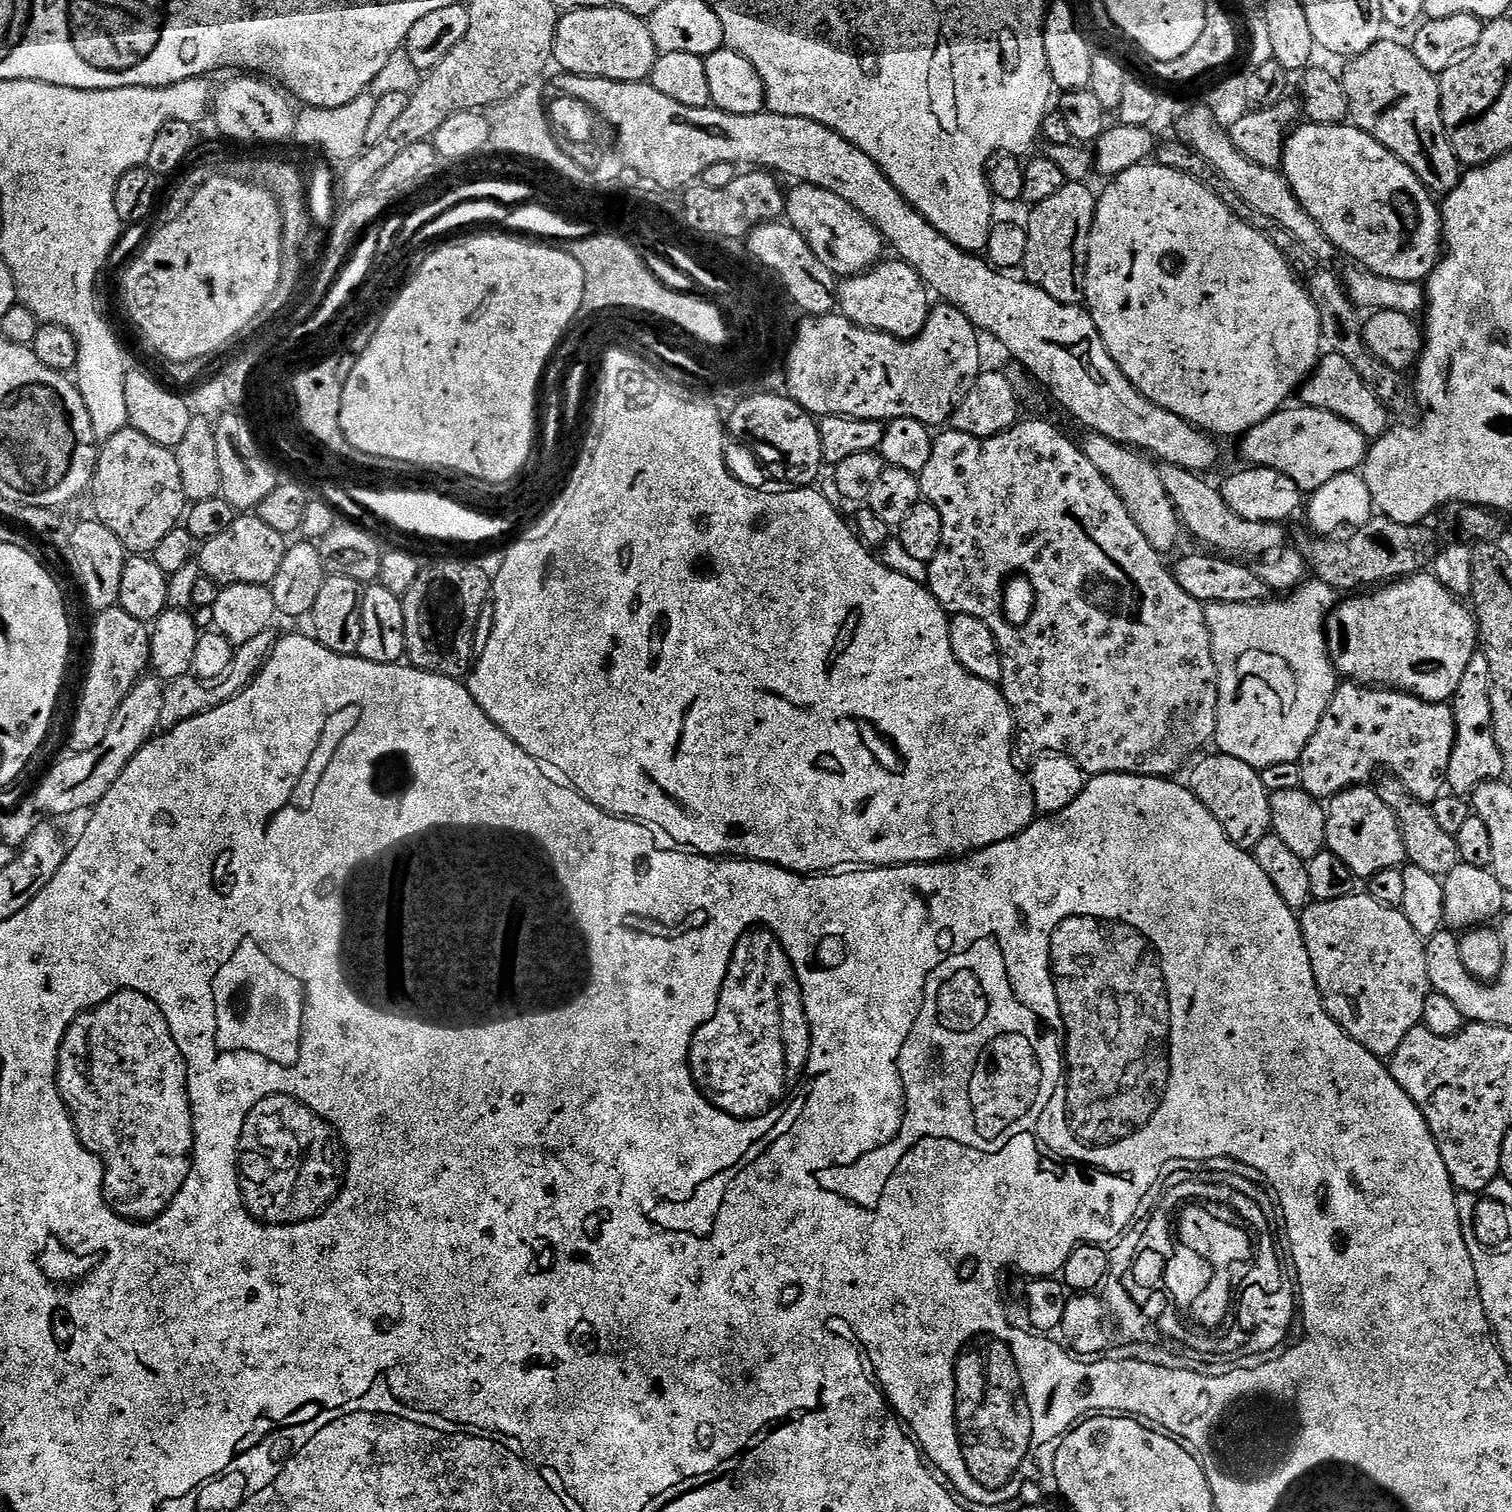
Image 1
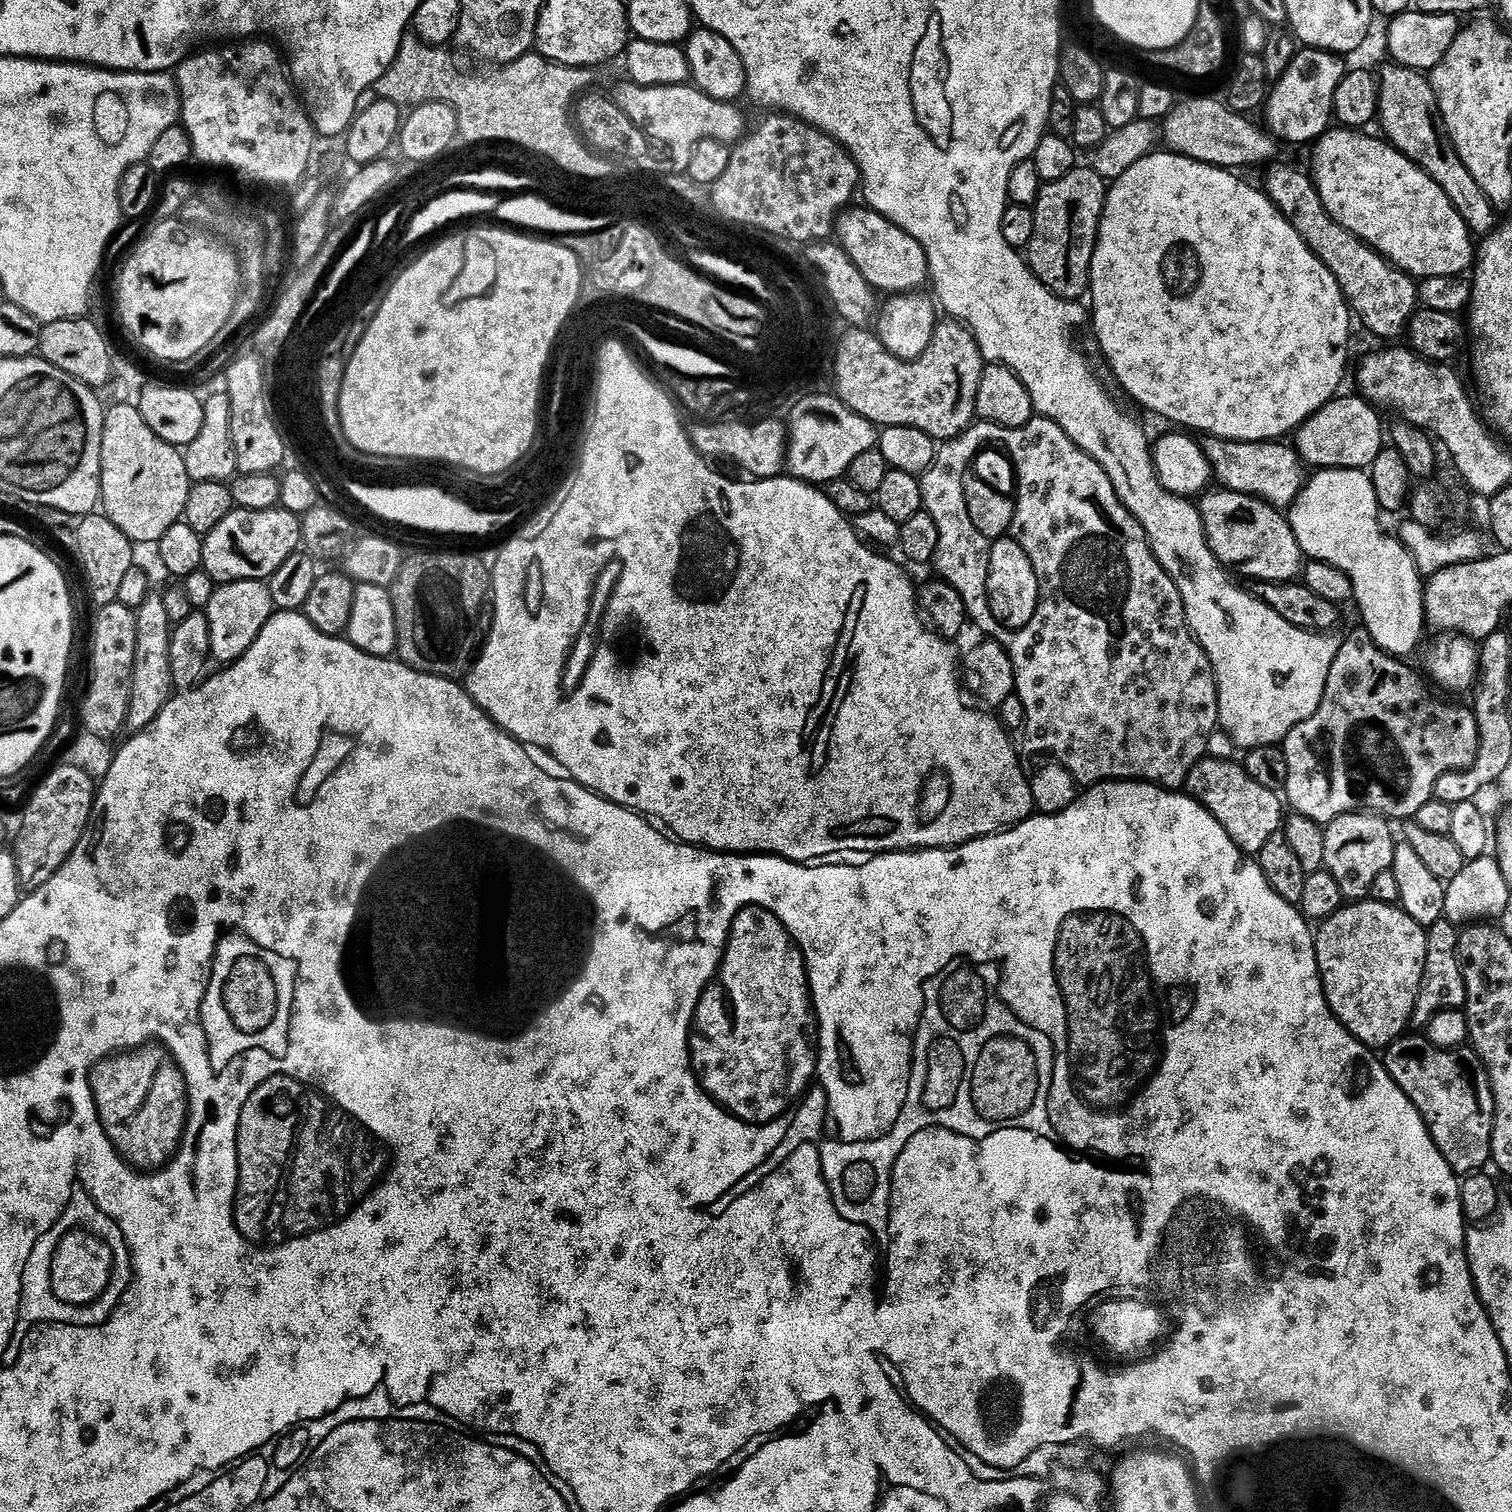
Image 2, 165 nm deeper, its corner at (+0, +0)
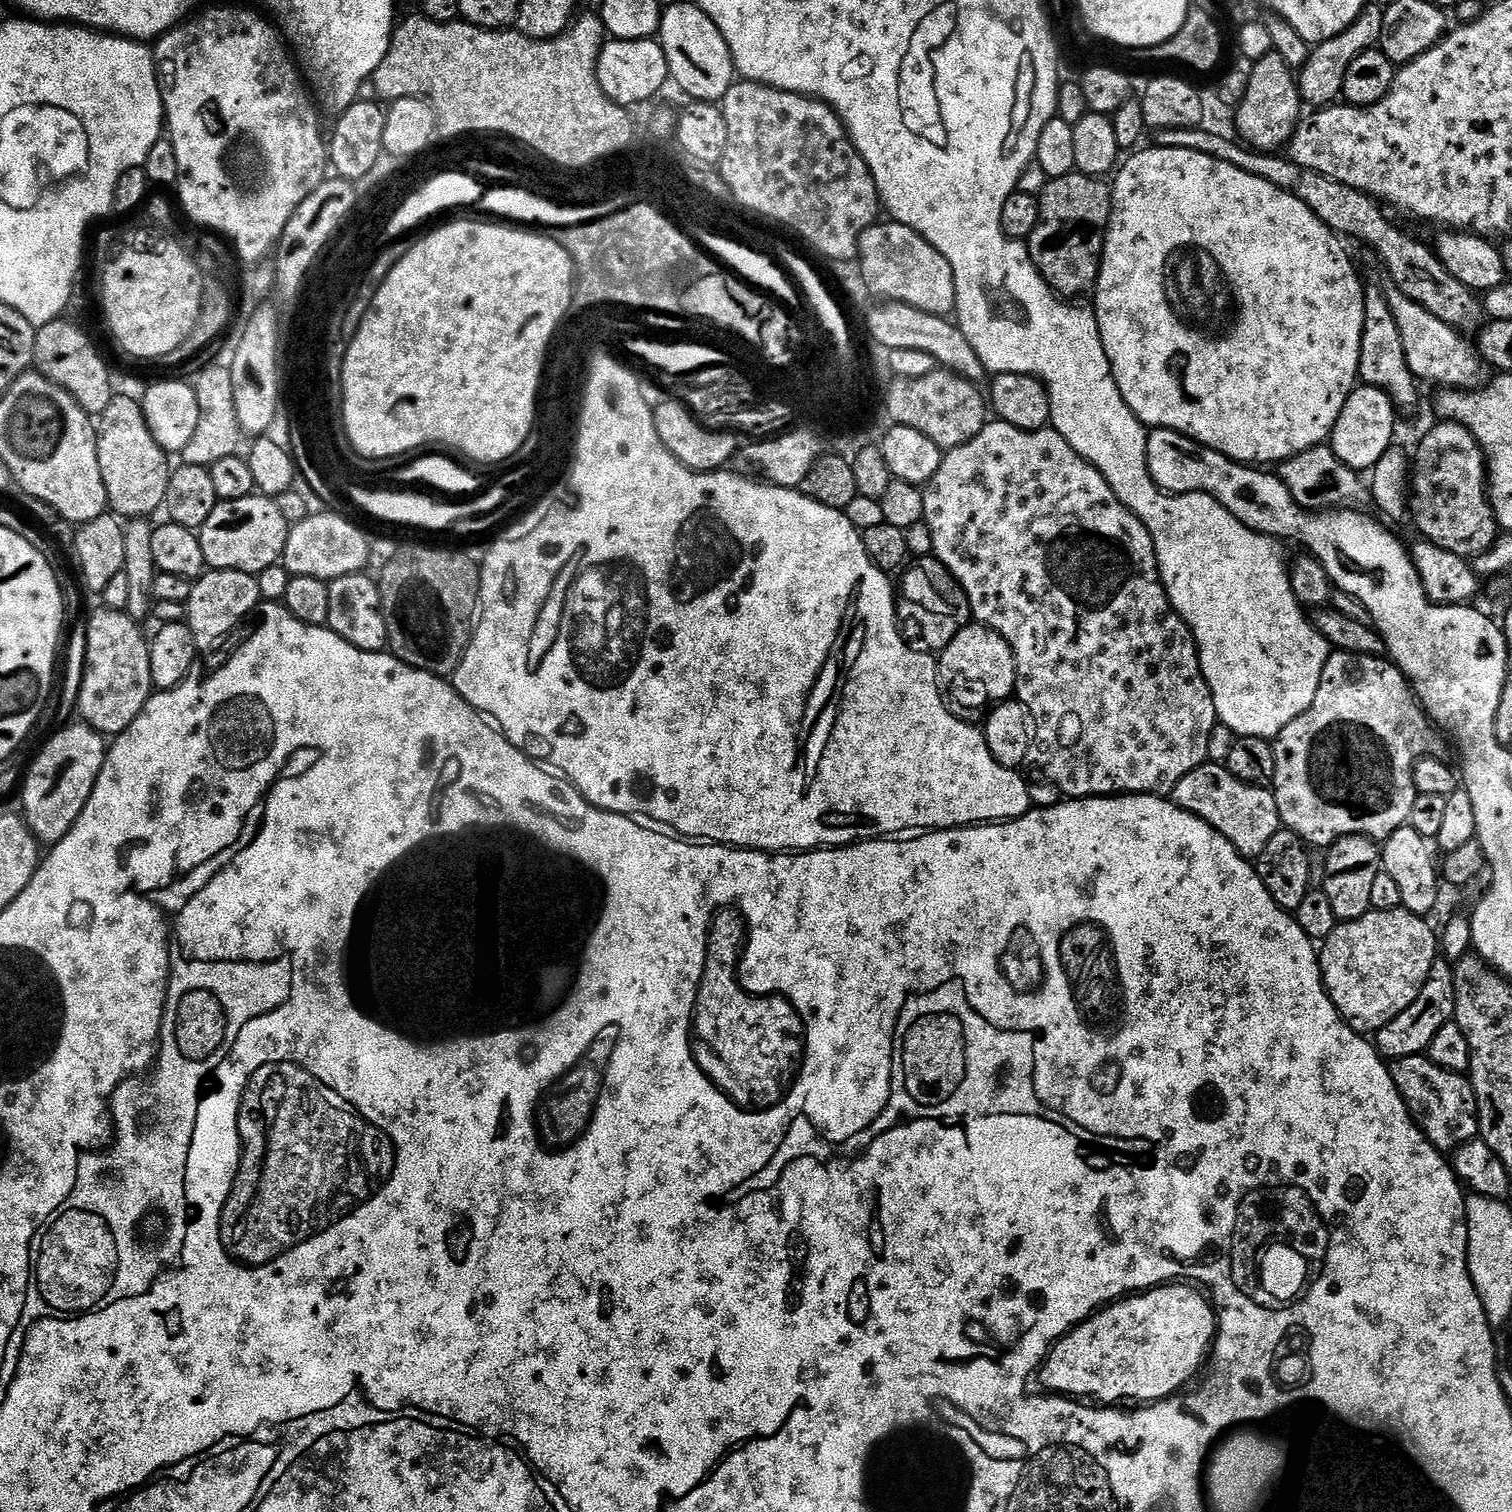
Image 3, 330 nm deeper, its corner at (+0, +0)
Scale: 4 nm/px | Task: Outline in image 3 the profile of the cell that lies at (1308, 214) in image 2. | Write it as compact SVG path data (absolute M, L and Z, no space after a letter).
M1393 291L1391 295L1387 297L1387 302L1392 310L1398 334L1402 336L1402 350L1406 354L1406 362L1417 381L1429 380L1432 384L1440 384L1436 386L1461 390L1471 390L1477 387L1481 383L1482 361L1473 349L1471 352L1460 341L1461 333L1451 328L1446 322L1434 318L1430 310L1418 306L1402 293Z

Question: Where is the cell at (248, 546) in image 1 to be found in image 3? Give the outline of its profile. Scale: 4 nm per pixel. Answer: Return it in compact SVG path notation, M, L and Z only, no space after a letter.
M253 494L242 499L223 500L198 530L205 565L218 569L238 570L258 576L262 570L281 561L290 525L273 497Z

